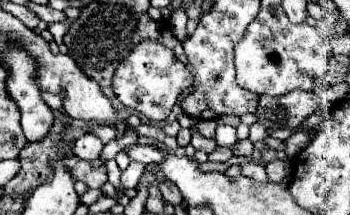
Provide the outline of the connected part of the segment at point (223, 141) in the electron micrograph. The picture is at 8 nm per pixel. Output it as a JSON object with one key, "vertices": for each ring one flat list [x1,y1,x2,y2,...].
{"vertices":[[219,125,219,127,217,127,215,141,217,141,217,145,233,145,233,143,237,141,235,129,233,129,233,127,227,127,227,125]]}

